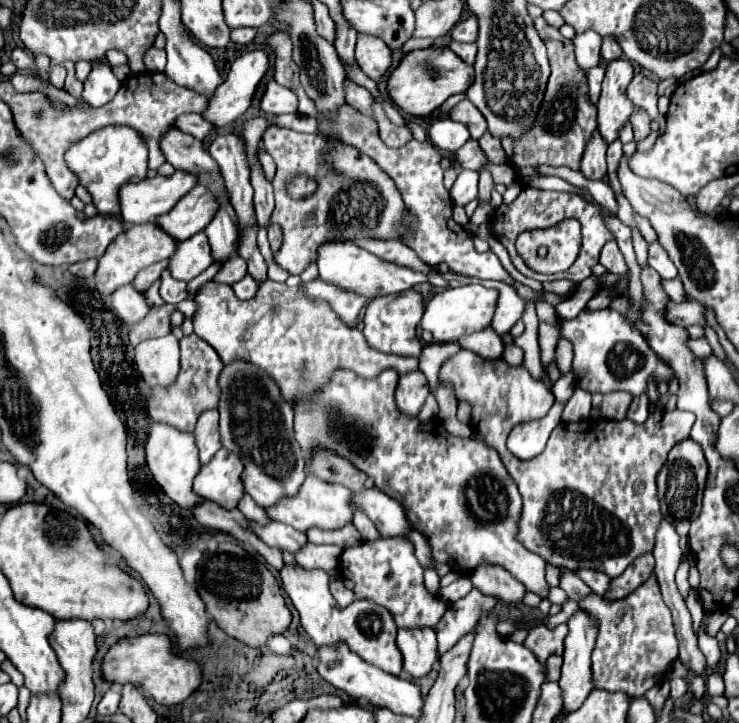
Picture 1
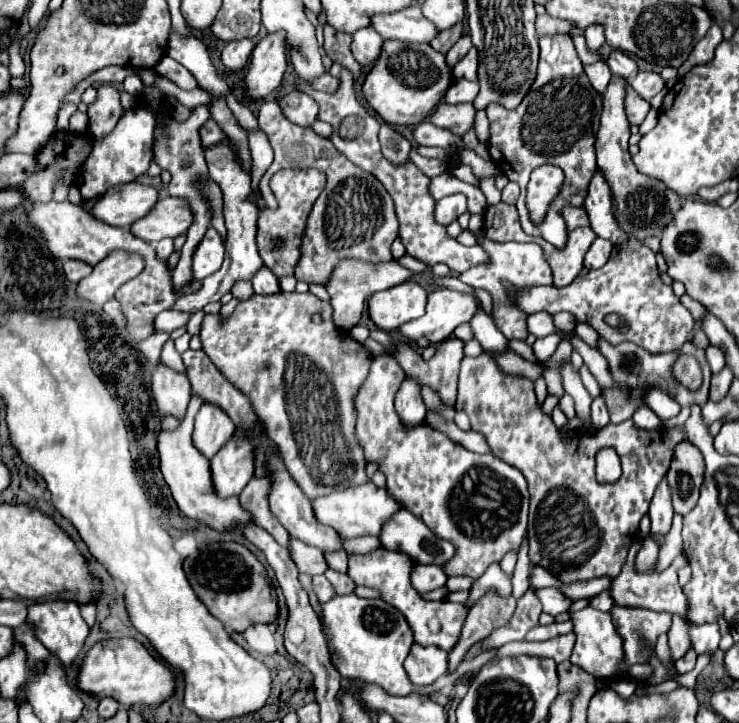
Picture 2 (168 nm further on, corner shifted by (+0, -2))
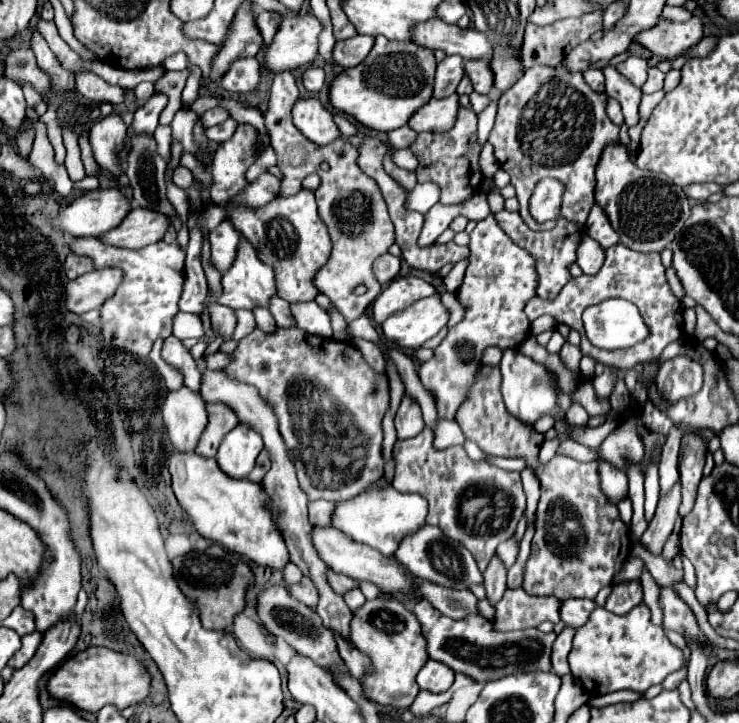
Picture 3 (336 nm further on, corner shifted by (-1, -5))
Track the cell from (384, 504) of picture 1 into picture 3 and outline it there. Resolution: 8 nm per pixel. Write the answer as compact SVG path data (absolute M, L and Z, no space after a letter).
M425 525L411 537L405 537L395 553L395 559L405 565L415 577L431 581L449 589L469 589L471 585L483 583L483 573L479 571L473 555L457 541L449 539L439 527Z

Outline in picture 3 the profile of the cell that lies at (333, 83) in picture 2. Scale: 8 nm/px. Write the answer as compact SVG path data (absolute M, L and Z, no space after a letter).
M309 67L309 69L303 71L301 79L303 79L303 87L307 91L317 93L323 87L323 83L325 83L325 73L323 73L321 67Z

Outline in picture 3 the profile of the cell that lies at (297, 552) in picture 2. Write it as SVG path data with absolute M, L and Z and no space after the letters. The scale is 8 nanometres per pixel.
M329 571L327 577L329 577L331 587L333 587L339 595L345 595L345 593L349 593L349 591L353 591L353 589L359 589L359 583L357 583L355 579L351 579L351 577L345 577L345 575L339 575L339 573L333 573L333 571Z

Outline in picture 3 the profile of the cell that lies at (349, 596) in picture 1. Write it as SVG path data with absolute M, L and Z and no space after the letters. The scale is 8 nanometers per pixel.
M303 577L301 583L297 583L297 585L289 585L289 593L293 599L305 603L307 607L315 607L319 601L319 593L317 593L315 585L311 583L311 579L307 579L307 577Z

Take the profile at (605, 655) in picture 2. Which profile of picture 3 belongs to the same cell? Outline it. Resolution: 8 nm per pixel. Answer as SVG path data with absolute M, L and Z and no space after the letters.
M645 603L637 605L627 615L613 615L603 607L595 609L573 639L573 651L569 655L571 673L593 695L621 689L643 693L651 685L663 683L669 673L683 667L683 653L669 639L659 639L659 627L650 621L650 610Z

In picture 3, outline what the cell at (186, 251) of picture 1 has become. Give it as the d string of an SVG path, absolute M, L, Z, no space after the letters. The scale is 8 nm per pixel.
M219 223L219 227L215 227L209 233L209 241L211 241L211 261L219 271L227 271L237 255L237 245L241 241L241 233L229 223Z

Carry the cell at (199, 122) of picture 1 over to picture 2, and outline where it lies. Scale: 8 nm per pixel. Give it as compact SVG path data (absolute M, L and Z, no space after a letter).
M208 120L202 128L200 128L200 140L202 140L202 146L208 148L212 144L218 144L222 140L226 140L226 134L218 128L218 124L214 120Z

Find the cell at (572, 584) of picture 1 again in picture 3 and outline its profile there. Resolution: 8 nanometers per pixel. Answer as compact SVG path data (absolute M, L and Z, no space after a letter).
M633 579L633 581L623 581L613 585L613 593L609 595L605 609L617 615L625 615L639 603L643 603L643 591L639 579Z

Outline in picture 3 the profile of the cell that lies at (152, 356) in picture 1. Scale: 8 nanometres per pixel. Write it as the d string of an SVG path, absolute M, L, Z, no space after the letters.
M189 387L169 391L163 405L163 421L173 447L183 453L193 453L199 435L207 427L205 401Z

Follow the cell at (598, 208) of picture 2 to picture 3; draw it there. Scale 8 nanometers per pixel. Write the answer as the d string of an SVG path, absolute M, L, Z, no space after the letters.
M595 205L591 209L591 213L589 213L589 219L587 219L587 225L585 225L585 233L589 237L593 237L603 249L619 243L619 235L613 231L605 211L599 205Z

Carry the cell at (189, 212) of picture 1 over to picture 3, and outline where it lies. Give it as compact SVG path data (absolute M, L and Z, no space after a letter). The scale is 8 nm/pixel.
M131 209L131 215L115 227L115 231L107 231L107 235L99 237L103 243L121 247L121 249L143 249L151 243L157 243L163 239L167 231L167 217L159 215L155 211L147 209Z

